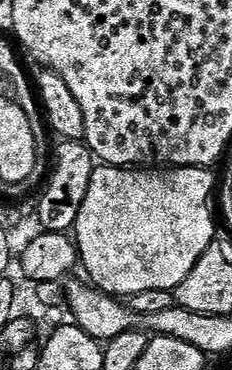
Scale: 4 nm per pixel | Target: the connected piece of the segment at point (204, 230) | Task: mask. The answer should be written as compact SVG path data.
M98 164L91 175L91 187L87 187L87 199L83 199L83 207L79 207L79 219L75 226L75 244L79 254L80 264L85 265L89 272L88 280L103 293L108 293L118 299L128 299L139 291L155 291L167 289L176 291L179 283L191 275L191 267L207 251L207 247L215 239L213 233L213 213L209 210L209 200L213 197L213 177L205 167L122 167L120 165Z

